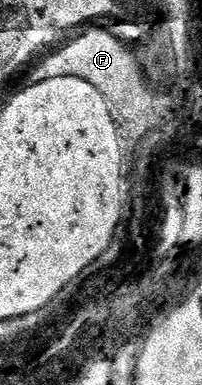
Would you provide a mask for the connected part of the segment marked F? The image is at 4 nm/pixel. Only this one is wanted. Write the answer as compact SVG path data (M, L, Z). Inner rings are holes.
M87 31L80 33L85 35L70 40L65 47L58 48L53 55L45 54L27 72L27 82L33 84L54 81L58 77L78 77L102 93L116 121L122 121L132 135L144 135L144 131L148 131L148 127L152 127L152 123L156 123L156 118L160 116L160 99L152 99L152 95L148 95L148 87L144 87L140 71L136 71L136 63L132 63L132 55L128 55L129 44L125 40L120 40L108 31Z

